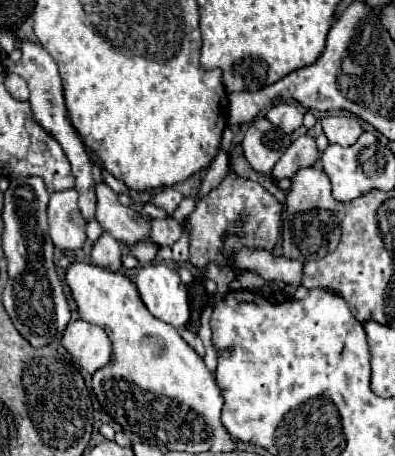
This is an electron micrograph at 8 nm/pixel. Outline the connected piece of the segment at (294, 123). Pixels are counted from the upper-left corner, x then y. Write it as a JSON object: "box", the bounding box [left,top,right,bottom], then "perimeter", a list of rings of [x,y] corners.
{"box":[266,103,302,133],"perimeter":[[[290,103],[272,105],[270,111],[266,113],[266,117],[286,133],[292,133],[294,129],[298,129],[302,125],[302,113],[298,111],[296,105],[290,105]]]}

